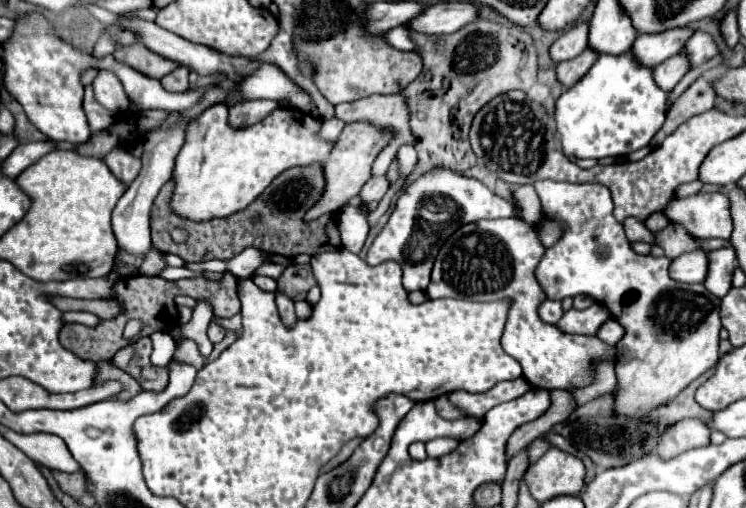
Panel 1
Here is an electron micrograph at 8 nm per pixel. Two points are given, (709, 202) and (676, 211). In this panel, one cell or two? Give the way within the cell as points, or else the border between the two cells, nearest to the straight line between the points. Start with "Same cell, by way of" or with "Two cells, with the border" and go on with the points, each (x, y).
Same cell, by way of (694, 205)

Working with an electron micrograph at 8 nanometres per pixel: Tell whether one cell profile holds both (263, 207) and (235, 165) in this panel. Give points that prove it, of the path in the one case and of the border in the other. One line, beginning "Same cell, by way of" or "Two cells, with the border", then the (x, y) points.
Two cells, with the border (206, 220), (228, 217), (233, 213), (237, 213), (237, 211), (246, 209), (269, 187), (277, 175), (280, 175), (287, 169), (301, 166)

